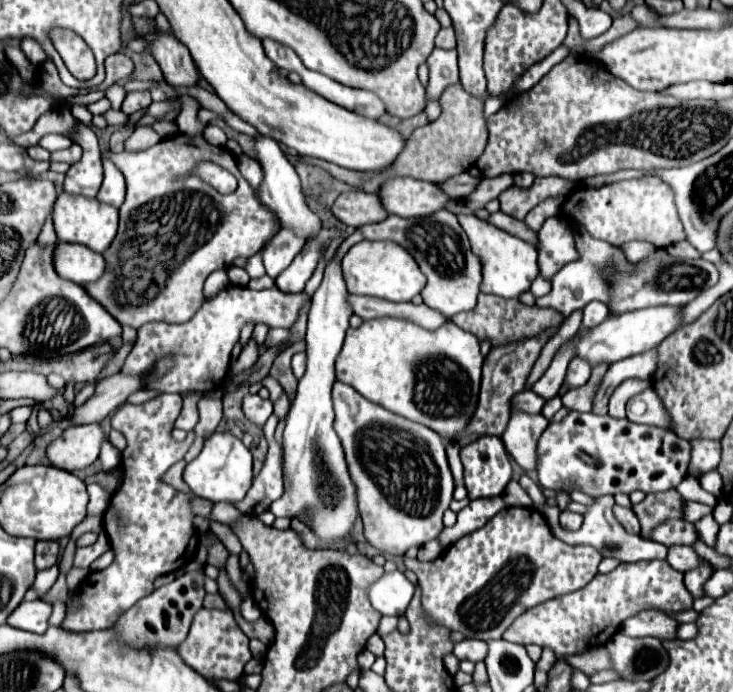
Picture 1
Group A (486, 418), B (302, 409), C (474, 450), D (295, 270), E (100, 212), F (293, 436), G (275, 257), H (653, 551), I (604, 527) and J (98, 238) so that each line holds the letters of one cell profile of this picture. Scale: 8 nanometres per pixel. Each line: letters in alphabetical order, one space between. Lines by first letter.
A
B F
C
D
E J
G
H I

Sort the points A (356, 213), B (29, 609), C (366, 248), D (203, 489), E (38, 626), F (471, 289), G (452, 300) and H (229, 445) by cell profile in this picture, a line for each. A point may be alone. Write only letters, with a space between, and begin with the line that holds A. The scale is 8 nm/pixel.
A
B E
C
D H
F G

